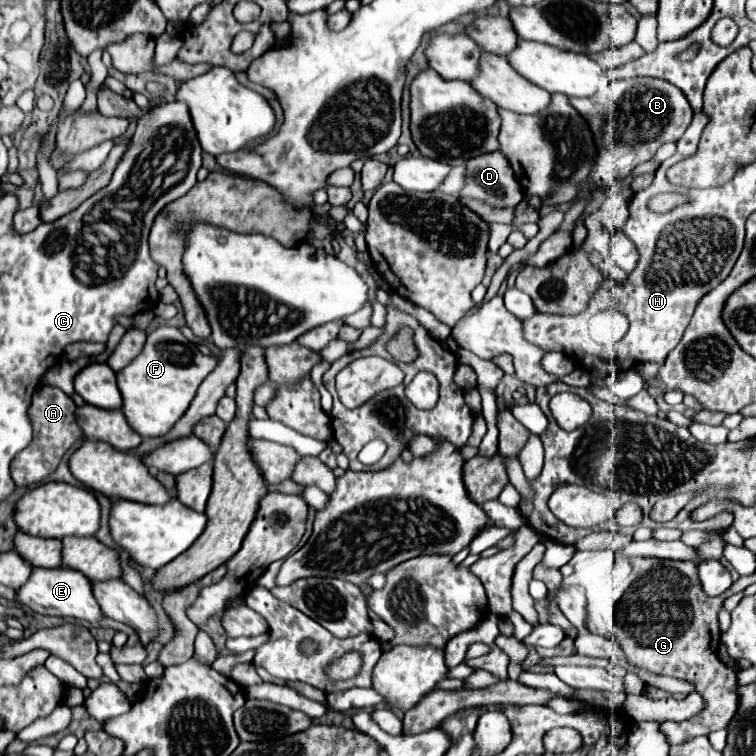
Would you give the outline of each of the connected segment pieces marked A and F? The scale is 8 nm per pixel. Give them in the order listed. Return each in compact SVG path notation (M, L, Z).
M40 386L34 392L34 398L32 398L32 404L28 410L34 438L32 438L30 446L20 450L10 464L12 478L18 486L34 486L34 484L44 482L56 470L56 466L60 464L66 450L82 436L82 430L74 418L74 410L76 410L76 404L60 388Z
M158 326L148 332L144 350L116 374L118 388L122 374L122 412L126 414L130 428L134 428L142 438L164 436L188 410L200 384L214 366L214 356L200 354L178 328Z

